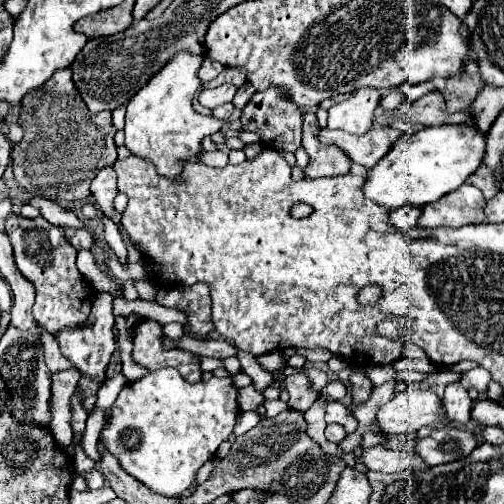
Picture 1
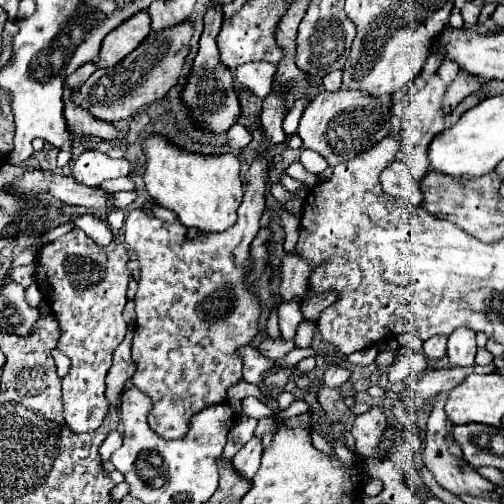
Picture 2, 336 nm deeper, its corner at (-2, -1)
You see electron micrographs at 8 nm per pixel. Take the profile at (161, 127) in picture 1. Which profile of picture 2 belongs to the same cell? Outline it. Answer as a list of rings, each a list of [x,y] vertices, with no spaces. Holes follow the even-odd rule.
[[[151,136],[145,140],[143,150],[147,154],[147,168],[143,176],[147,192],[161,208],[175,212],[183,226],[195,228],[203,234],[215,234],[237,222],[237,208],[243,200],[243,186],[239,180],[239,160],[233,154],[187,154],[177,146],[171,146],[161,136]]]

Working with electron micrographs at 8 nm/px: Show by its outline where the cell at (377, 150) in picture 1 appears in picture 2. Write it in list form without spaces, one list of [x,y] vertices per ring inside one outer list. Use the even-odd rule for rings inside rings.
[[[395,160],[381,172],[381,186],[387,194],[407,200],[411,206],[421,206],[423,194],[419,184],[413,180],[409,168],[405,168],[403,162]]]

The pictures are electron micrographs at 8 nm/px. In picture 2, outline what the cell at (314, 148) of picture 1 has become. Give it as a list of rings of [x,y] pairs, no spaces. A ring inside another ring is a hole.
[[[339,88],[335,92],[321,90],[305,106],[297,134],[303,140],[303,148],[319,152],[329,162],[329,166],[337,166],[369,150],[373,142],[379,142],[381,138],[391,134],[391,108],[383,106],[381,98],[363,94],[361,90],[349,88]]]

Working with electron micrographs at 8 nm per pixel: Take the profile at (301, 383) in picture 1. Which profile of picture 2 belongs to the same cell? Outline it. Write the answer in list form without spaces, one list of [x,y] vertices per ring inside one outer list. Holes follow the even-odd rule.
[[[333,364],[333,366],[325,372],[323,382],[325,382],[325,386],[329,386],[329,388],[339,388],[339,386],[345,384],[349,378],[351,378],[351,372],[349,372],[347,368]]]

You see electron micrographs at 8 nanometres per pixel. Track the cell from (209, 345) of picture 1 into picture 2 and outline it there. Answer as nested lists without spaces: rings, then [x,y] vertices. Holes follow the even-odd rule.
[[[277,338],[277,340],[263,340],[261,344],[259,344],[259,352],[265,356],[265,358],[269,358],[269,360],[279,360],[279,358],[283,358],[285,354],[289,354],[291,350],[295,350],[297,346],[295,346],[295,342],[293,340],[283,340],[283,338]]]

